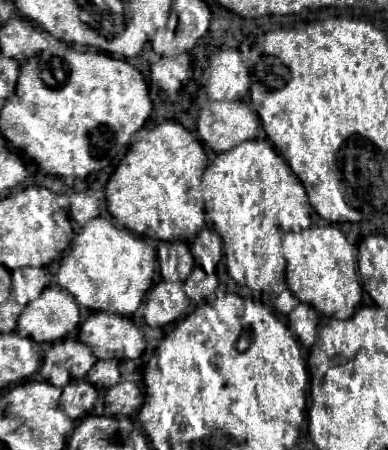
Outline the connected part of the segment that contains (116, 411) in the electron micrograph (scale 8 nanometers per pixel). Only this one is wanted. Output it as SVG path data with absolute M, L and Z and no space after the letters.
M123 380L107 390L107 410L113 416L133 416L141 408L143 400L145 396L139 384L131 380Z

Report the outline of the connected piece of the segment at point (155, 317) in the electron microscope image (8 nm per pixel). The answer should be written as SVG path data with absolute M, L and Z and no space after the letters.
M161 280L147 296L145 320L153 328L165 326L183 316L189 306L191 300L187 298L181 282Z

